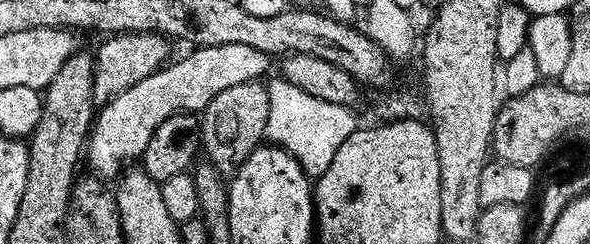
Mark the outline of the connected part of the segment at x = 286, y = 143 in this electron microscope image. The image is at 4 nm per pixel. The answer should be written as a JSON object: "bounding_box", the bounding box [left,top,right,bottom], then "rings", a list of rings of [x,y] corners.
{"bounding_box":[266,80,357,180],"rings":[[[285,80],[270,83],[269,92],[269,124],[266,141],[272,146],[289,152],[301,164],[308,178],[317,180],[329,172],[329,164],[337,160],[337,152],[341,152],[341,144],[349,140],[357,129],[357,123],[350,109],[337,104],[325,104],[325,100],[317,100],[299,88],[293,88]]]}

